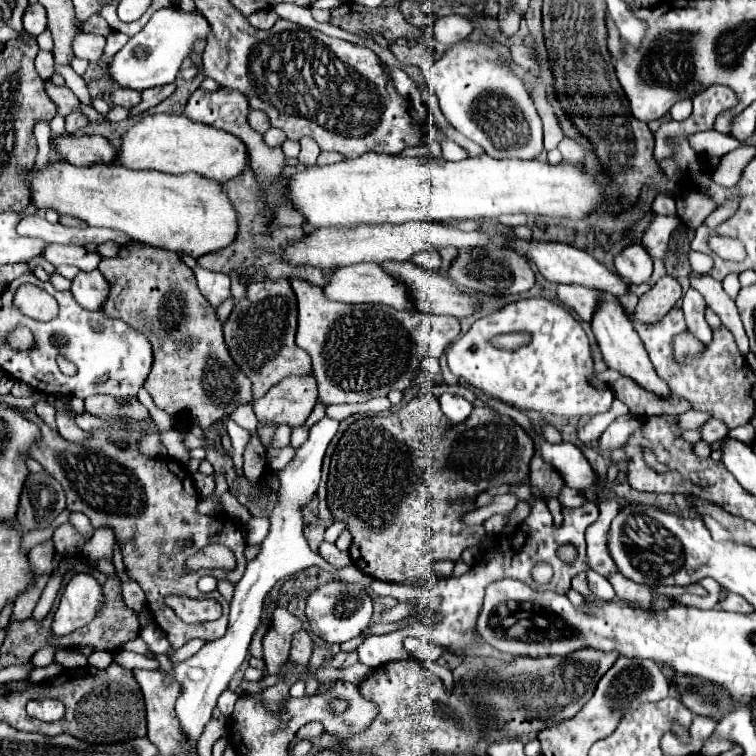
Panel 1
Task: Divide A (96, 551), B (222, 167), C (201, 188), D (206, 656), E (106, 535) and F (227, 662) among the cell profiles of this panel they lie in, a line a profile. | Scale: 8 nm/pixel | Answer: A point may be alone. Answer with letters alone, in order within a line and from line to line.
A E
B
C
D F

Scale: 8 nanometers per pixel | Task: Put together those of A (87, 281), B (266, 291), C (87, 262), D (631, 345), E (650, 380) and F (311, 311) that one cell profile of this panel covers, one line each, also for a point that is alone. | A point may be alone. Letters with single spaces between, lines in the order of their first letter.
A
B
C
D E
F

